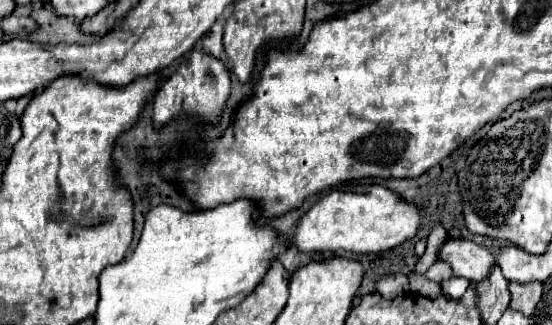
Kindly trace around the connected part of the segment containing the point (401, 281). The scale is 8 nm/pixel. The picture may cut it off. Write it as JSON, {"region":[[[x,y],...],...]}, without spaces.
{"region":[[[398,273],[398,275],[382,275],[376,281],[376,291],[386,297],[386,299],[394,299],[402,293],[410,293],[410,285],[408,285],[408,277]]]}

